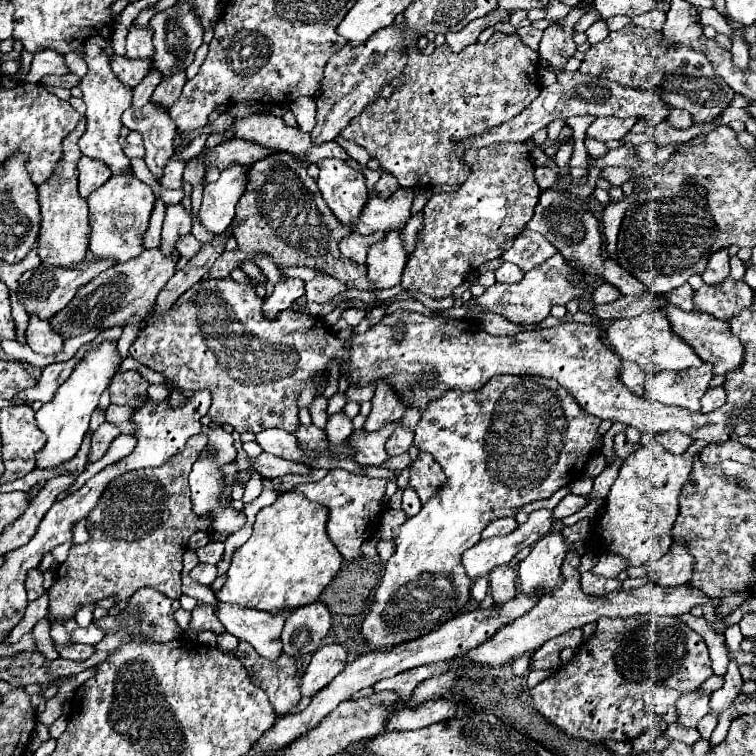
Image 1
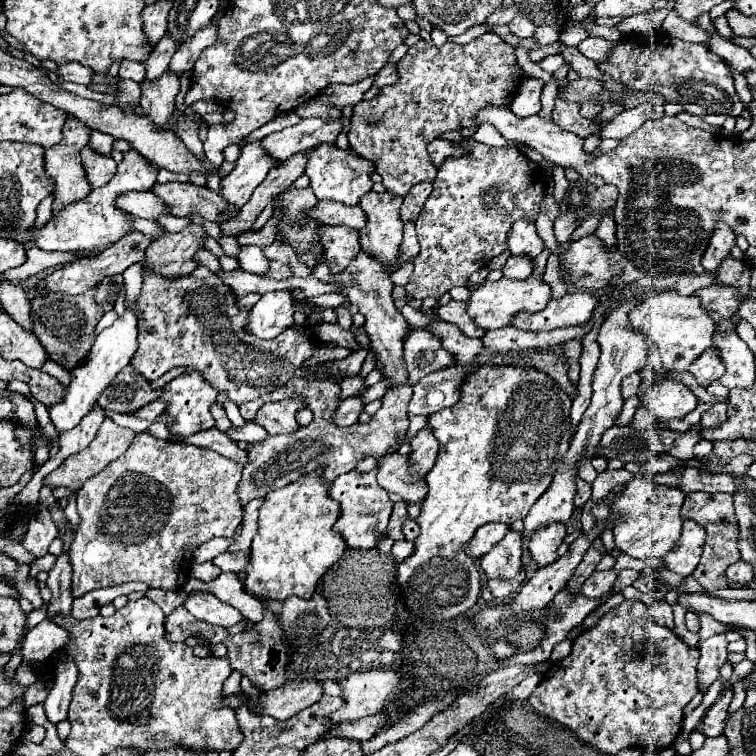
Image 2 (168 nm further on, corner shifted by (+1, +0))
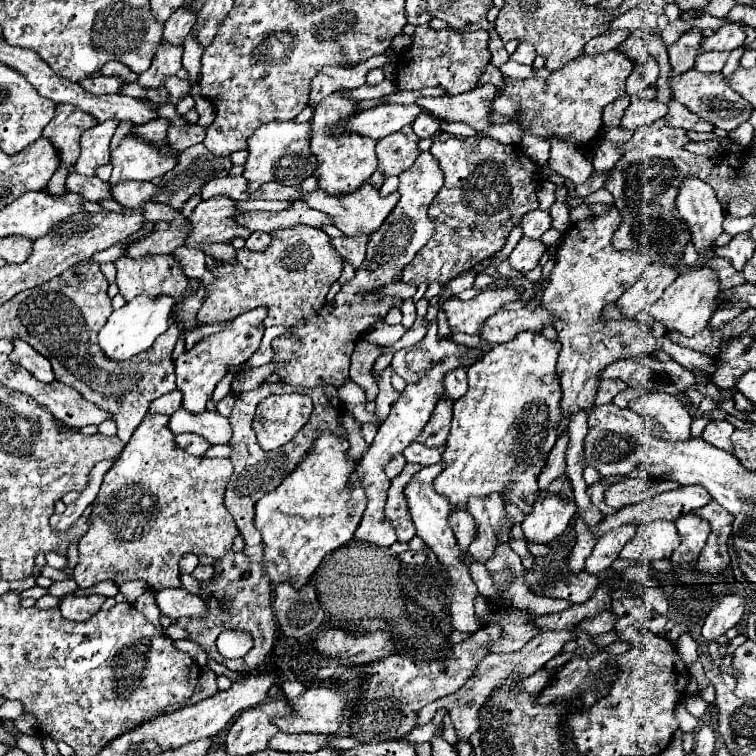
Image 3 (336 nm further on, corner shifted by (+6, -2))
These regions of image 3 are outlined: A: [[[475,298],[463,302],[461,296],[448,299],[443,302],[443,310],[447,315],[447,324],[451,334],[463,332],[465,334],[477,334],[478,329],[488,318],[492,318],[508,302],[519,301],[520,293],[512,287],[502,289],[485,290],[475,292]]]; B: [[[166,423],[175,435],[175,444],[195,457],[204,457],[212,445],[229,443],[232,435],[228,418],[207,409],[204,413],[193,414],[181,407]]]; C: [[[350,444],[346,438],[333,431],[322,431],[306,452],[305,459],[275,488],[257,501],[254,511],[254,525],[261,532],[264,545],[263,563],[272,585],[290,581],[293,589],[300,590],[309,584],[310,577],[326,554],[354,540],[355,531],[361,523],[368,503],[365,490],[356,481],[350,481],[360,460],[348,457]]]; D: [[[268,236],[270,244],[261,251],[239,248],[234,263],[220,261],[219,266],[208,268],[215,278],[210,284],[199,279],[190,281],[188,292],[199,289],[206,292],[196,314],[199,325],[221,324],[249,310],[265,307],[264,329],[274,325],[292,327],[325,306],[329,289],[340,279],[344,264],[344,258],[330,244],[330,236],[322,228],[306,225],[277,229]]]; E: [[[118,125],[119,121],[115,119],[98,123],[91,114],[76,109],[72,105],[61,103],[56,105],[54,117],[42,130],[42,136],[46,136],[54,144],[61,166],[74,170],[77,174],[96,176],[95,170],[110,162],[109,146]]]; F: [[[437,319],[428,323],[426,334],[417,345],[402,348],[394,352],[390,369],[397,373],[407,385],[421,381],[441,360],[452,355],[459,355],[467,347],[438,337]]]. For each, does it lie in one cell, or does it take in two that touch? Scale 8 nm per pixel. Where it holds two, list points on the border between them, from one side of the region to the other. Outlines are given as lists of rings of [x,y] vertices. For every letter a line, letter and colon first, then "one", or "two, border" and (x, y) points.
A: one
B: two, border (175, 435), (182, 432), (198, 433), (210, 445)
C: one
D: one
E: two, border (97, 122), (79, 138), (79, 154), (72, 167), (73, 169)
F: one

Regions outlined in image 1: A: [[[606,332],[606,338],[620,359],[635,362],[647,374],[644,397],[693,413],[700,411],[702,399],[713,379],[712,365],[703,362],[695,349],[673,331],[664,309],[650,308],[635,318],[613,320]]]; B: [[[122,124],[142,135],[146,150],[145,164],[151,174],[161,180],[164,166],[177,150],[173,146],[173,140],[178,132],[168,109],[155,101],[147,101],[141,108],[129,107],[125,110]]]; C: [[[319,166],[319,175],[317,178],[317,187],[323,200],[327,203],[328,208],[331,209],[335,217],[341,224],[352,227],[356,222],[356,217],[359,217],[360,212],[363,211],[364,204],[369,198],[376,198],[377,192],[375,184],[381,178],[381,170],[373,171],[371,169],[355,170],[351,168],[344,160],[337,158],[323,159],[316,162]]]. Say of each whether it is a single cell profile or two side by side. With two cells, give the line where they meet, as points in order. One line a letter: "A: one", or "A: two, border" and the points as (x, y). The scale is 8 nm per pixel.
A: two, border (703, 362), (697, 366), (678, 370), (658, 371), (647, 376)
B: one
C: two, border (361, 170), (365, 180), (364, 185), (370, 197)

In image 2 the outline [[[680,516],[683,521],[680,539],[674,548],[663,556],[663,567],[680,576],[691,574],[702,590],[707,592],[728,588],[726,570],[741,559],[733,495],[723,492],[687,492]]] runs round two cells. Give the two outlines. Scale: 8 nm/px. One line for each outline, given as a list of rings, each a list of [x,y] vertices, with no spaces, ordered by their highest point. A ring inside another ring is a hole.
[[[687,492],[685,493],[680,516],[682,521],[694,520],[705,530],[706,539],[703,544],[700,563],[692,572],[694,580],[700,584],[702,590],[707,592],[728,588],[729,580],[725,576],[726,570],[730,565],[741,559],[739,527],[735,515],[733,495],[723,492]]]
[[[694,520],[683,521],[680,539],[674,548],[663,556],[663,567],[680,576],[692,575],[700,563],[705,539],[705,530],[700,524]]]

